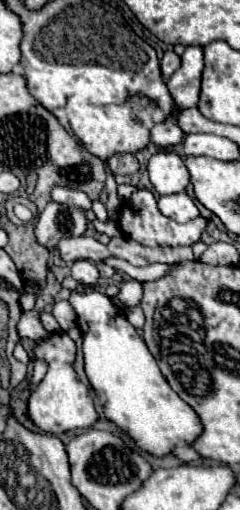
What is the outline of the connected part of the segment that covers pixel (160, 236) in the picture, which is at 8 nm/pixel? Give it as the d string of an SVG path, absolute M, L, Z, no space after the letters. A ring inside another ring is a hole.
M137 189L129 201L123 205L123 209L127 209L133 217L133 221L129 221L129 231L123 231L127 237L131 237L133 241L139 241L141 245L147 245L147 247L179 247L179 245L193 245L201 239L201 233L205 231L207 227L207 219L205 217L195 217L187 223L177 223L177 221L171 221L169 217L163 217L163 213L159 213L159 207L157 207L157 197L147 191L147 189ZM133 227L143 227L143 231L135 231Z

